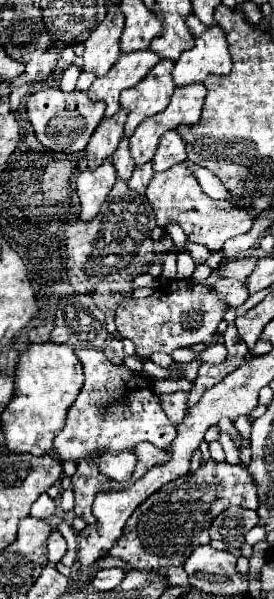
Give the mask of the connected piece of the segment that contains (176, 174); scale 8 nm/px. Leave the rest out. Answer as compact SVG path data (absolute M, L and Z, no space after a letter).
M184 164L172 166L170 170L164 170L164 172L156 172L146 188L146 198L156 212L158 226L164 228L168 220L174 220L176 224L180 224L180 228L184 230L190 242L202 244L210 252L220 252L228 238L246 234L254 224L254 220L246 212L236 210L230 202L212 200L210 196L206 196L198 180L194 178L194 174Z

